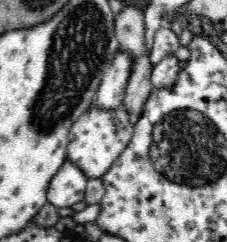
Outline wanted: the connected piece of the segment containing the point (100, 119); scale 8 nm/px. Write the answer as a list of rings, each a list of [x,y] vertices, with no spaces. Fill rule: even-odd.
[[[123,104],[116,107],[114,111],[102,111],[97,106],[92,107],[84,115],[80,115],[76,123],[73,123],[66,157],[75,163],[88,179],[101,179],[128,145],[133,129],[134,124],[130,122],[129,113],[123,108]]]

